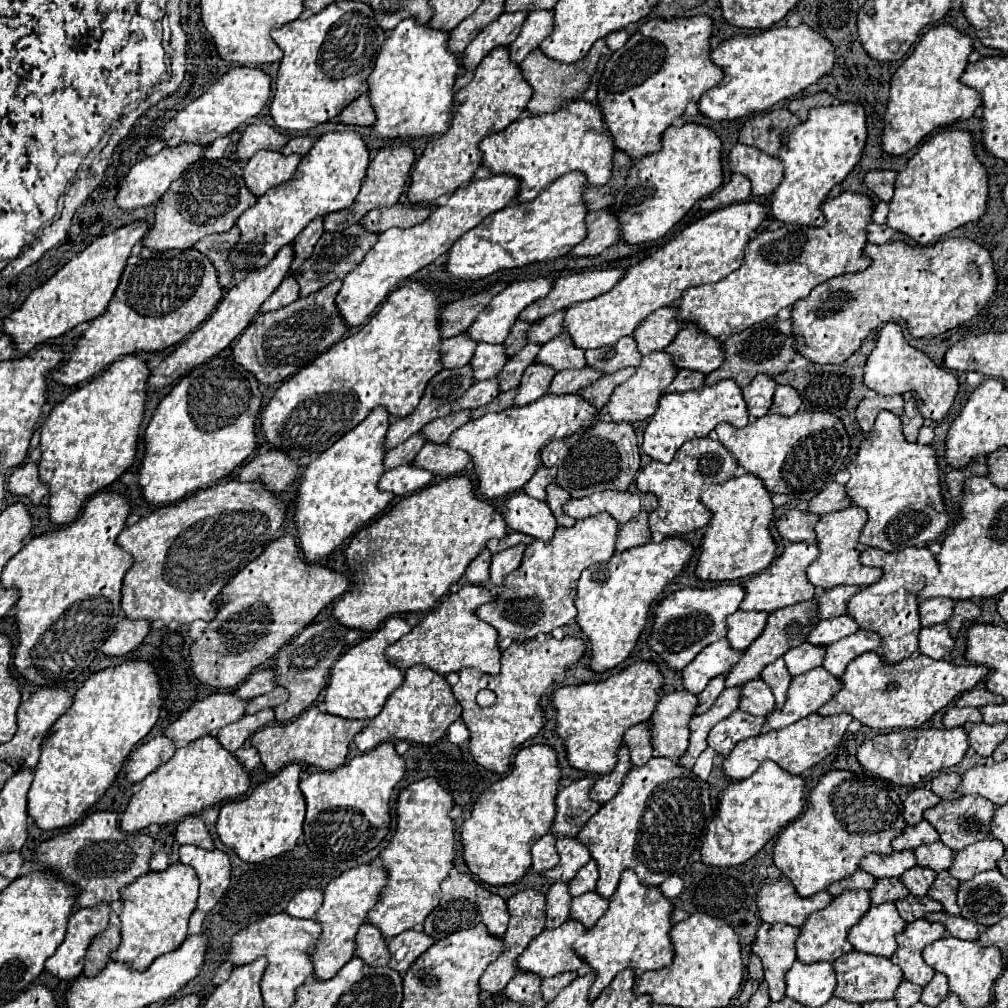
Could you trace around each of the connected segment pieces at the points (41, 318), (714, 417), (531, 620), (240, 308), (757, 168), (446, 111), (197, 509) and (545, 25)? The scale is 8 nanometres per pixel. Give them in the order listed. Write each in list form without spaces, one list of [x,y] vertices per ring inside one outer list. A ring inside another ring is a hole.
[[[136,220],[106,236],[100,236],[78,256],[74,256],[68,264],[64,264],[46,284],[36,288],[24,300],[24,304],[4,320],[4,332],[12,336],[16,348],[20,352],[28,352],[46,340],[62,336],[64,332],[72,330],[76,324],[94,320],[96,316],[104,314],[108,302],[114,296],[114,290],[120,284],[122,272],[128,264],[134,244],[140,242],[146,232],[148,232],[148,222]]]
[[[722,380],[714,386],[704,386],[700,390],[664,394],[656,414],[646,426],[642,450],[650,458],[668,464],[684,442],[708,436],[720,422],[730,422],[736,428],[744,428],[748,424],[748,408],[742,396],[742,388],[734,380]]]
[[[610,514],[592,516],[586,520],[578,520],[572,528],[558,528],[554,540],[550,544],[542,540],[534,540],[526,546],[522,568],[506,576],[504,592],[490,604],[484,604],[478,610],[478,616],[492,624],[498,630],[500,640],[528,640],[536,634],[550,634],[558,626],[566,626],[576,618],[576,584],[580,572],[590,564],[606,562],[616,552],[620,524]]]
[[[286,244],[282,250],[278,250],[278,254],[274,256],[274,260],[270,260],[268,266],[264,266],[262,270],[250,272],[238,286],[228,290],[224,294],[224,298],[220,300],[220,304],[216,306],[214,314],[208,320],[204,320],[204,324],[200,324],[156,370],[152,370],[148,386],[156,388],[156,390],[164,388],[164,386],[176,382],[180,376],[188,374],[192,368],[200,366],[202,362],[206,362],[212,356],[216,356],[218,352],[222,352],[238,334],[242,334],[246,330],[246,326],[252,322],[252,318],[260,310],[262,302],[280,286],[280,282],[286,278],[286,274],[290,274],[292,260],[294,260],[294,248],[292,248],[292,244]]]
[[[736,144],[730,150],[728,162],[732,172],[738,172],[750,178],[754,196],[768,196],[778,188],[784,176],[784,164],[778,158],[768,156],[766,152],[754,146]]]
[[[416,18],[402,20],[394,30],[392,36],[386,38],[386,44],[382,46],[376,68],[370,74],[370,100],[374,104],[376,112],[376,134],[380,138],[418,138],[418,136],[432,136],[442,134],[452,124],[452,110],[454,110],[454,82],[460,70],[458,56],[450,52],[448,48],[450,32],[442,32],[438,28],[432,28],[428,24],[418,24]]]
[[[260,480],[222,482],[206,490],[198,490],[180,502],[156,508],[148,518],[140,518],[136,524],[124,528],[124,532],[118,536],[118,544],[126,548],[126,552],[130,552],[136,560],[136,564],[124,576],[122,610],[132,620],[146,618],[164,626],[170,626],[170,622],[192,624],[194,620],[214,620],[218,614],[218,604],[214,600],[222,594],[222,588],[246,564],[264,552],[264,548],[278,536],[284,520],[284,500],[268,490]]]
[[[534,10],[528,14],[520,36],[510,44],[510,58],[522,62],[554,30],[554,10]]]

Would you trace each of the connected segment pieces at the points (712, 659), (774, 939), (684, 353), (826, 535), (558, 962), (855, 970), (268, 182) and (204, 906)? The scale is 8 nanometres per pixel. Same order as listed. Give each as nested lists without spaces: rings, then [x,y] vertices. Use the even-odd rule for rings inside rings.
[[[722,638],[710,646],[706,646],[684,670],[684,688],[692,694],[700,694],[706,684],[720,676],[730,672],[730,668],[744,656],[742,650],[734,650],[728,642],[728,638]]]
[[[762,924],[756,940],[752,944],[752,952],[760,956],[764,964],[766,982],[770,986],[772,1002],[780,1002],[786,996],[784,976],[796,960],[796,940],[800,936],[800,928],[790,924]],[[770,934],[770,936],[768,936]]]
[[[688,324],[688,328],[680,330],[676,340],[666,348],[668,354],[674,356],[678,368],[698,370],[710,374],[714,368],[724,364],[724,344],[718,338],[708,336],[706,332]]]
[[[850,506],[846,510],[838,510],[834,514],[822,514],[820,522],[816,524],[818,534],[818,546],[820,556],[810,564],[806,570],[808,580],[818,588],[834,588],[838,584],[858,584],[858,586],[870,586],[882,578],[882,568],[870,568],[860,564],[860,534],[866,526],[866,512],[858,506]]]
[[[566,920],[566,924],[544,930],[518,958],[520,970],[536,972],[542,978],[550,978],[568,970],[580,970],[586,962],[576,954],[574,940],[588,928],[578,920]]]
[[[852,950],[844,956],[840,956],[834,962],[834,970],[838,976],[838,986],[834,990],[834,996],[848,1000],[848,1002],[858,1002],[858,1004],[874,1002],[874,1000],[892,1000],[898,990],[898,984],[904,980],[902,970],[898,966],[894,966],[890,962],[890,958],[878,958],[872,954],[858,952],[858,950]]]
[[[260,150],[248,160],[244,168],[246,186],[250,186],[256,196],[262,196],[266,190],[290,180],[300,160],[302,158],[298,154],[284,156],[282,152],[274,150]]]
[[[192,844],[180,846],[180,862],[196,870],[200,880],[198,910],[210,912],[230,884],[230,858],[222,850],[204,850]]]

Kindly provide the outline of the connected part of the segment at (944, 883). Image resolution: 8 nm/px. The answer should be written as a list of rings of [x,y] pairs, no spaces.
[[[946,870],[944,872],[938,872],[928,896],[932,900],[938,900],[944,910],[952,916],[958,916],[960,914],[960,906],[956,902],[956,894],[958,894],[958,886],[960,886],[960,880],[956,880],[954,876],[950,876]]]

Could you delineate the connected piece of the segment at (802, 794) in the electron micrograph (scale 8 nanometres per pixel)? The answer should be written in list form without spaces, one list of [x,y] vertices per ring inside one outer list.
[[[766,760],[758,772],[736,784],[730,784],[720,796],[716,807],[715,824],[710,824],[702,842],[702,862],[710,866],[736,866],[752,858],[766,842],[778,836],[790,822],[806,810],[806,780],[790,774],[772,760]]]

